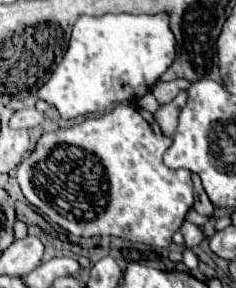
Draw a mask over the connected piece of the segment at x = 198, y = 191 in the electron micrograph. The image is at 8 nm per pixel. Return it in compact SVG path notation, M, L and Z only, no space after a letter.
M193 174L193 184L195 184L195 204L193 204L193 208L203 216L213 216L213 204L209 204L209 198L205 196L205 190L201 188L201 180L199 180L197 174Z

